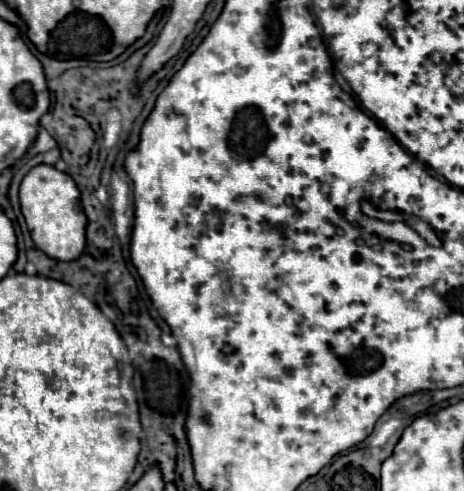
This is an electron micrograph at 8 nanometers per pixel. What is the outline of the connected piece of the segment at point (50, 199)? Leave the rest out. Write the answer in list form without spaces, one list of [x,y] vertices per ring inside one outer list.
[[[51,165],[33,167],[21,183],[19,199],[31,237],[43,253],[59,261],[73,261],[83,253],[87,217],[79,203],[79,189],[67,173],[61,173]]]

